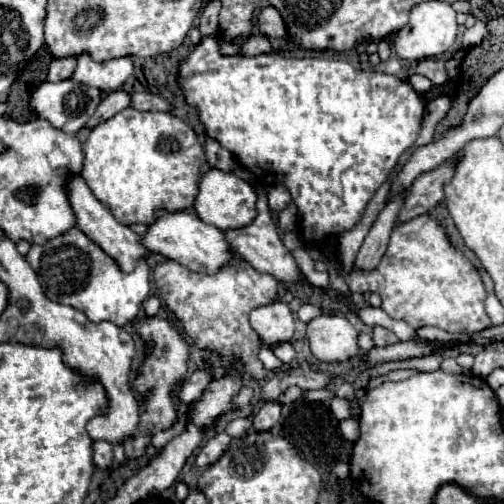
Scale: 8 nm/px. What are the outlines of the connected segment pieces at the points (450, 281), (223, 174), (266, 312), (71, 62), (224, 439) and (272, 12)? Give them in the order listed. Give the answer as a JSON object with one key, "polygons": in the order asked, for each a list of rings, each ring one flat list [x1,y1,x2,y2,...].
{"polygons":[[[418,215,406,223,398,223,380,265,370,273,358,271,356,267,344,273,342,265,338,265,338,273,352,293,378,293,382,297,382,309,392,319,402,319,414,329,434,325,448,333,474,333,492,325,484,309,488,293,478,269,450,243,444,225,430,215]],[[210,169,200,179,200,193,196,195,194,209,202,221,208,221,222,231,240,229,250,225,256,217,256,193,244,179,236,177,232,171]],[[284,301,256,307,250,313,250,325,260,335,262,343,268,347,286,343,294,335,294,317]],[[76,55,62,57,62,59,54,59,52,65,50,65,50,69,48,69,48,81,68,79,68,77,74,73,76,63,78,63,78,57,76,57]],[[226,433,212,435,206,441,206,445,200,449,200,453,196,455,196,465,198,467,208,467,208,465,216,463,222,457,222,453,228,449,228,445,230,445,230,437]],[[270,5,264,7,258,17,256,17,256,25,260,29,262,35,266,37,280,37,284,39,286,37,286,29,284,29,284,21,280,17,280,13,276,9,272,9]]]}

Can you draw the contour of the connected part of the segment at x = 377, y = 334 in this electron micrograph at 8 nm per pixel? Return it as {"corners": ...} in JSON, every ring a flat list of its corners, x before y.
{"corners":[[374,327,374,331,372,331,372,337,374,337,374,343,380,347,380,345,392,345,392,343,396,343,398,341,398,337,392,333,392,331,388,331,388,329,384,329,384,327]]}

